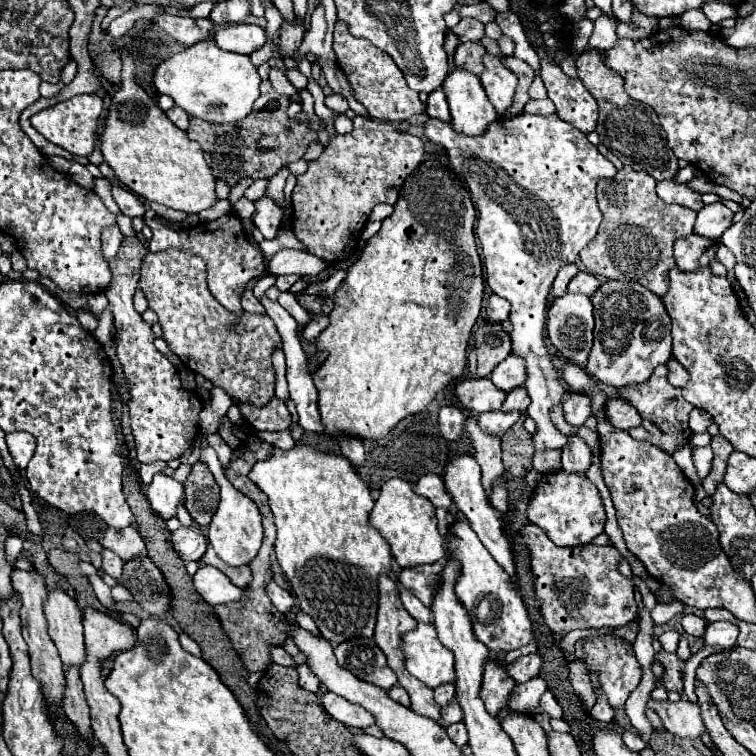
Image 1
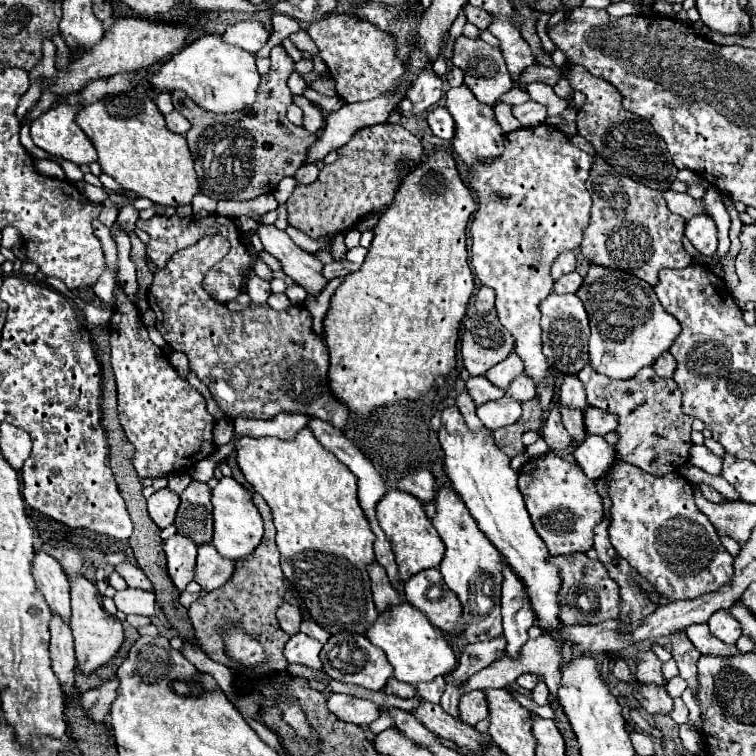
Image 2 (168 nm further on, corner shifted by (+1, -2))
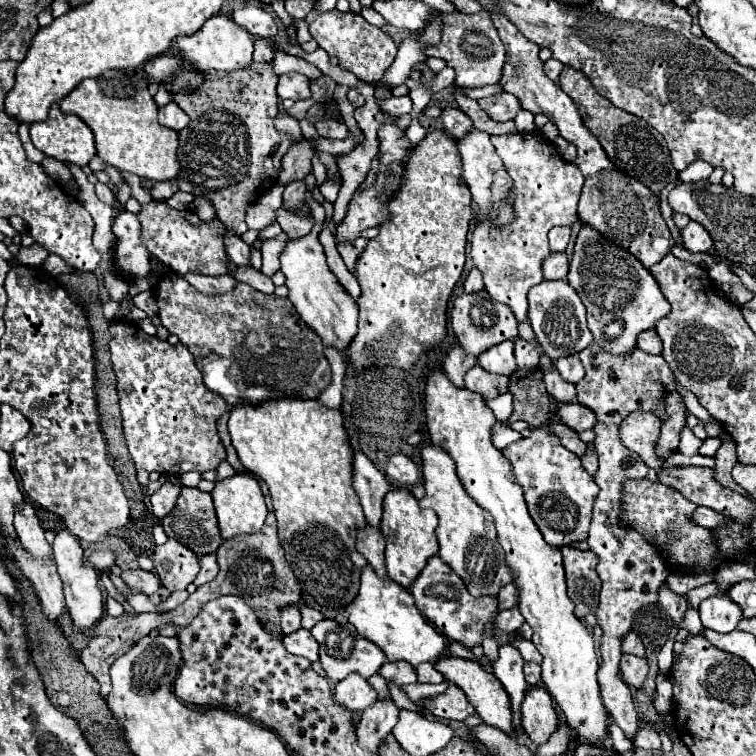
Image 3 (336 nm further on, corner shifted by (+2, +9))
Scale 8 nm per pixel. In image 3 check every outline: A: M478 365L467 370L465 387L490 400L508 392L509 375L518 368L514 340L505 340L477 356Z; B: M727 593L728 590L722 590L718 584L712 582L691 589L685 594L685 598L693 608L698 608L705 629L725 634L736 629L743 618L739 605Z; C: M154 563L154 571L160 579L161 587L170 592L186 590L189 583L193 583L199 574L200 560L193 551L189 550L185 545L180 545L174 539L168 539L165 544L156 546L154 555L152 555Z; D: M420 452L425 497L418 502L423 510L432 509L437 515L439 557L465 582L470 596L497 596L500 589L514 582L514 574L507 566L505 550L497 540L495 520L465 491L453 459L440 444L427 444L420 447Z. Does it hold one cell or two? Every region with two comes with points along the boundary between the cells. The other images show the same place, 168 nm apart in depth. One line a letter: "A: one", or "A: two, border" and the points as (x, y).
A: two, border (478, 364), (489, 372), (504, 374), (508, 377)
B: two, border (725, 594), (712, 594), (708, 596), (698, 608)
C: one
D: one

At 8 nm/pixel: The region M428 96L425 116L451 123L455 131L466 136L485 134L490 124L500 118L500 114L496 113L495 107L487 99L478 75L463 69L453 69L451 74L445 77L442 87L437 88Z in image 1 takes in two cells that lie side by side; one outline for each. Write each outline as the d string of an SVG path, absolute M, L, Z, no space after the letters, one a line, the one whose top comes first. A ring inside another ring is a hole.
M453 69L445 77L442 90L452 116L451 126L466 136L480 136L500 118L487 99L478 75Z
M442 87L437 88L428 96L425 116L441 120L441 122L451 123L452 116Z

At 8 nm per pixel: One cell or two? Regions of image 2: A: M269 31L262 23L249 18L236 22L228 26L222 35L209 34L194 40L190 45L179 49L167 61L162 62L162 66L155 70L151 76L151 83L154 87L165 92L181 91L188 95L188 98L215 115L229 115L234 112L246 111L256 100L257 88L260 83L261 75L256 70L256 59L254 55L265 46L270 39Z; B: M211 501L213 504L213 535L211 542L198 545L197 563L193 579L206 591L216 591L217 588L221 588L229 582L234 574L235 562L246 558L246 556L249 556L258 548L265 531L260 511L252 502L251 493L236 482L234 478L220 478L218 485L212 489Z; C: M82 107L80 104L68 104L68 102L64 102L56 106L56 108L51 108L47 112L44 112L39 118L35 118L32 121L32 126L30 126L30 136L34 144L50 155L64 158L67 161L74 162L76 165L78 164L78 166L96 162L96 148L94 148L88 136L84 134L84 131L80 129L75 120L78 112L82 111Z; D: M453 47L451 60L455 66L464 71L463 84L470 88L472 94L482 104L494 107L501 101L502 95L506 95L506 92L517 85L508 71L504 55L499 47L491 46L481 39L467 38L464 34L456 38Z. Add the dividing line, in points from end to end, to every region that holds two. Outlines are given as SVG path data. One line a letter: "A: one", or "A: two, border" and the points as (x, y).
A: two, border (221, 35), (221, 38), (227, 43), (241, 47), (253, 55)
B: two, border (211, 542), (220, 555), (234, 562)
C: one
D: one

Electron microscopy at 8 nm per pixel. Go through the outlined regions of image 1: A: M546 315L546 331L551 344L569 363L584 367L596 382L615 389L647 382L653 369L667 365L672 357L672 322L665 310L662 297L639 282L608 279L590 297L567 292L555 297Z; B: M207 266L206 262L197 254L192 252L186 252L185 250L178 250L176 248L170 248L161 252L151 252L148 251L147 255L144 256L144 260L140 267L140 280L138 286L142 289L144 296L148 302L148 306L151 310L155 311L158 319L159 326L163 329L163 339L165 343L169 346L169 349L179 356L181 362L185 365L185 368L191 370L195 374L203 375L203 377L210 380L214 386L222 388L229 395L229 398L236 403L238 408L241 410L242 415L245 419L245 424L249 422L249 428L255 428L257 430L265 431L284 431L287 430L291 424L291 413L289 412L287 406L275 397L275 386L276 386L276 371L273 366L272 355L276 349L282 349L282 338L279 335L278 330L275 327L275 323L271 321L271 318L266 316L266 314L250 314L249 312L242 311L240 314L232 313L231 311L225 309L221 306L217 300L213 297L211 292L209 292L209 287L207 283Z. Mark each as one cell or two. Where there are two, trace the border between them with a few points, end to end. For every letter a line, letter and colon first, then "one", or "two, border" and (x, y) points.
A: two, border (590, 297), (593, 317), (593, 340), (585, 367)
B: two, border (274, 397), (261, 407), (242, 402), (236, 403)

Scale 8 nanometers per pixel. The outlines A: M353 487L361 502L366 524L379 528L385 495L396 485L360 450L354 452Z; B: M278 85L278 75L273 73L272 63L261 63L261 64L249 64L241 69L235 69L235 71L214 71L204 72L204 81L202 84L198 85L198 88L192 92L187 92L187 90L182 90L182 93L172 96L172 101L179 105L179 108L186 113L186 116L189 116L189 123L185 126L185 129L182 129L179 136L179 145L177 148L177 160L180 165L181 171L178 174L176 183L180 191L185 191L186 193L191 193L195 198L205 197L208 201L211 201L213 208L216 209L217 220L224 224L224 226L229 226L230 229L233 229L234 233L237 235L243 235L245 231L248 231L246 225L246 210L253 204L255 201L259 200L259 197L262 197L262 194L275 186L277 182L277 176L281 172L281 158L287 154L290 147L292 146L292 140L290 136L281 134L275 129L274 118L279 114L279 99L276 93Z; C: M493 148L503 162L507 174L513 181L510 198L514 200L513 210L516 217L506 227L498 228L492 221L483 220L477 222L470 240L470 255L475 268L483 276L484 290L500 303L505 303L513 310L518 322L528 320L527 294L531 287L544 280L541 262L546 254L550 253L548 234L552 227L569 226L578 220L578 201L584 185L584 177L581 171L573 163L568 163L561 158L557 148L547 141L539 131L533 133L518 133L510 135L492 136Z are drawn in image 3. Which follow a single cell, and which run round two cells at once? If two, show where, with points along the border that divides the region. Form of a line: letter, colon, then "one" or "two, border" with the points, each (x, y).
A: one
B: one
C: one

